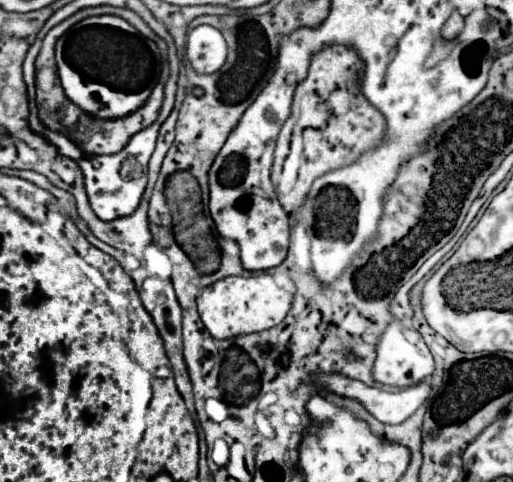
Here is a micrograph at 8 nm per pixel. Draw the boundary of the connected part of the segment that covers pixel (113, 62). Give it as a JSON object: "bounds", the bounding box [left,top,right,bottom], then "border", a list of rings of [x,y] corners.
{"bounds":[56,16,160,120],"border":[[[92,16],[74,24],[56,42],[58,76],[64,94],[84,112],[114,120],[142,108],[158,82],[160,50],[118,16]]]}

